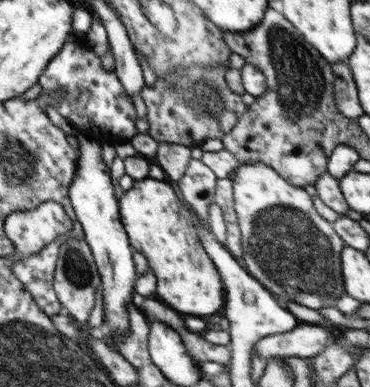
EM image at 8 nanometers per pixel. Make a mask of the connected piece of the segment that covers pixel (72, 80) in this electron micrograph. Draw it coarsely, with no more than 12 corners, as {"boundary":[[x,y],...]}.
{"boundary":[[75,39],[38,82],[69,130],[138,133],[117,73]]}

